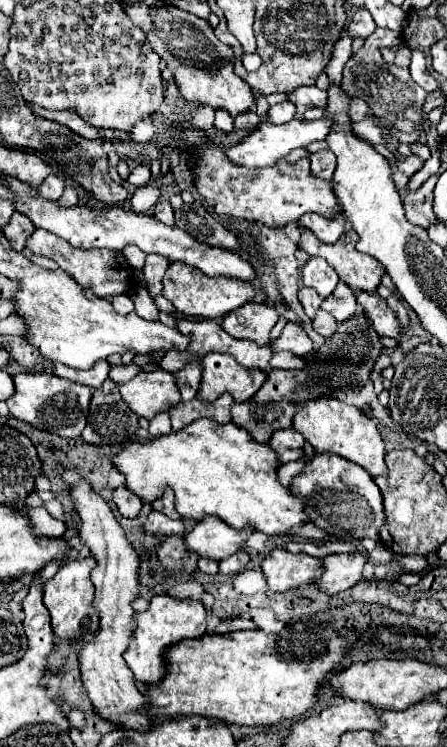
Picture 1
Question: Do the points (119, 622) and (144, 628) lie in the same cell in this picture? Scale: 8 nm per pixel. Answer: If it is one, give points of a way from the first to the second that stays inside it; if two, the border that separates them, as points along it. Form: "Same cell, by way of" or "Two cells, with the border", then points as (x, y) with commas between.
Two cells, with the border (136, 613), (133, 619), (133, 634), (130, 636), (129, 646), (123, 653), (123, 659), (127, 662), (129, 669), (135, 674), (136, 682), (140, 686)

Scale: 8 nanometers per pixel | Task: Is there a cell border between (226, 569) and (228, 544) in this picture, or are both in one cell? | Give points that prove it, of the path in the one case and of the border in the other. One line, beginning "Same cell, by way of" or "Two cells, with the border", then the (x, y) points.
Two cells, with the border (218, 562), (222, 561), (223, 559), (226, 559), (227, 557), (230, 557), (231, 555), (234, 555), (237, 551), (243, 549)

